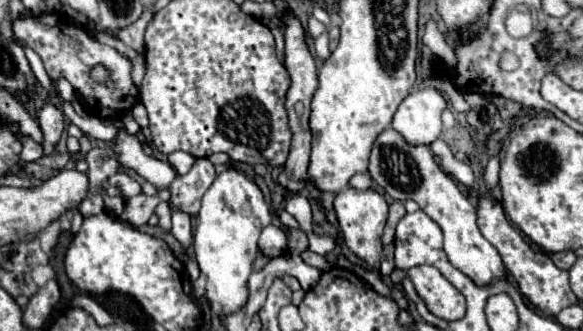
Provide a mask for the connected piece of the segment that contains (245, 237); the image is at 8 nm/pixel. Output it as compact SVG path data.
M233 167L219 173L203 195L201 209L195 215L193 247L201 275L193 281L193 295L207 297L211 309L221 315L241 309L247 303L247 279L253 273L253 261L259 251L259 233L271 221L269 205L253 179Z

